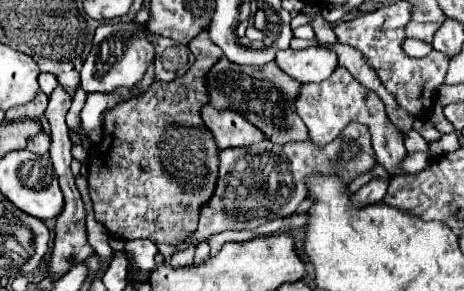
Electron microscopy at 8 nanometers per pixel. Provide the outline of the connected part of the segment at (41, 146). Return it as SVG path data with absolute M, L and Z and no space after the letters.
M41 132L41 134L33 136L33 138L29 138L29 142L27 142L27 150L33 152L33 154L37 154L37 156L43 156L43 154L49 152L49 144L51 144L49 136L47 136L45 132Z

